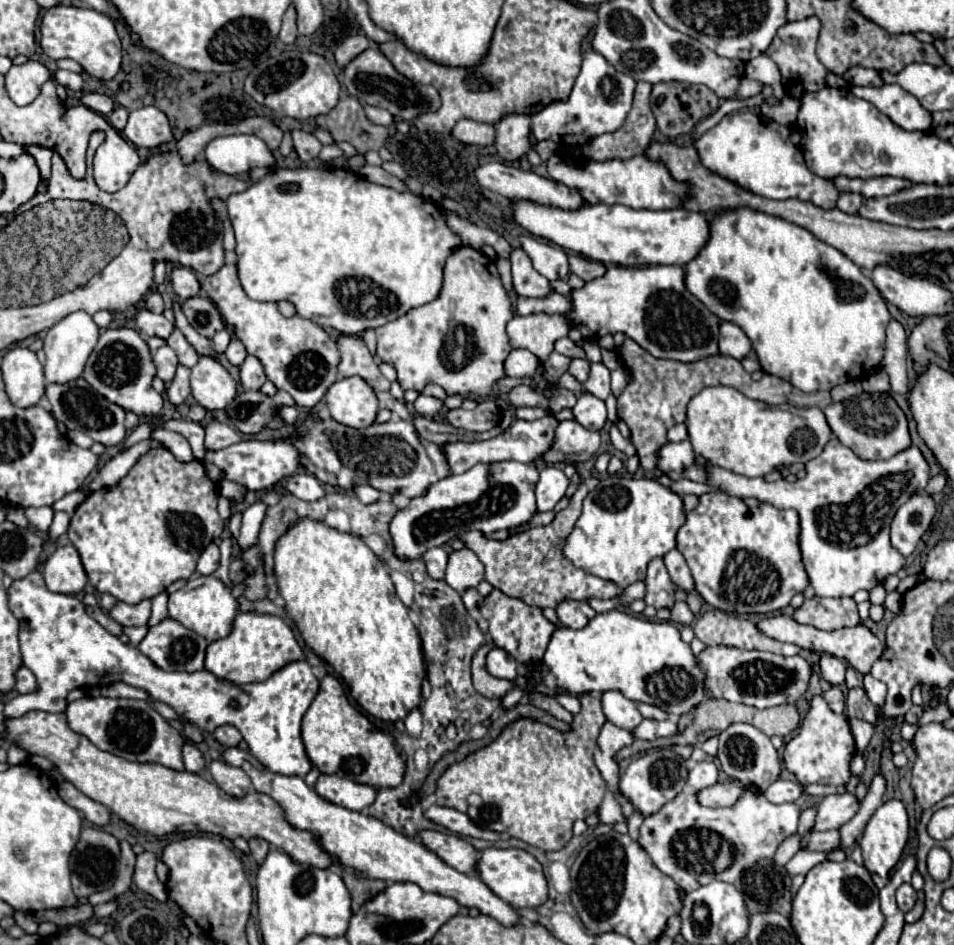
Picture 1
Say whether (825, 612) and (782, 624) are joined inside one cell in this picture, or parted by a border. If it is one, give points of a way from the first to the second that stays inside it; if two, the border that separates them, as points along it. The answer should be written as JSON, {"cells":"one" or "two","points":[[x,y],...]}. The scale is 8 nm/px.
{"cells":"two","points":[[792,616],[797,623],[812,625],[826,632],[838,631],[845,627],[856,627],[862,622]]}

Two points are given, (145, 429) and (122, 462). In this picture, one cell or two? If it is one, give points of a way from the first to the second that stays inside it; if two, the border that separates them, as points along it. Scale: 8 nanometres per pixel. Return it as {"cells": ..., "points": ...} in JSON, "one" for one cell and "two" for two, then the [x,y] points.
{"cells":"two","points":[[123,450],[127,450],[128,448],[133,447],[133,445],[136,445],[141,441],[146,441],[148,438],[150,438]]}

